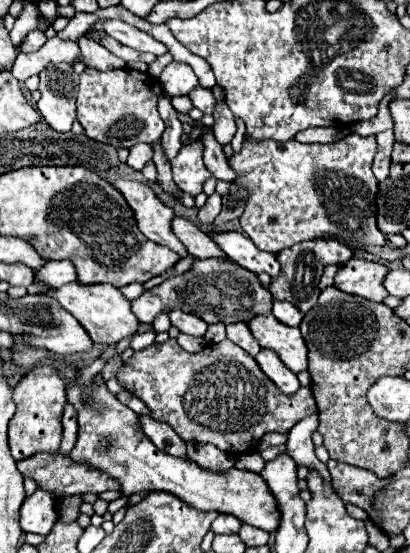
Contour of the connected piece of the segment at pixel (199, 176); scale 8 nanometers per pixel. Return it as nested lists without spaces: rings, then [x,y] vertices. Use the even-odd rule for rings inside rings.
[[[196,140],[190,146],[184,146],[182,152],[172,162],[172,172],[174,172],[174,182],[184,194],[190,194],[196,198],[202,192],[204,182],[212,176],[204,162],[202,162],[202,142]]]

